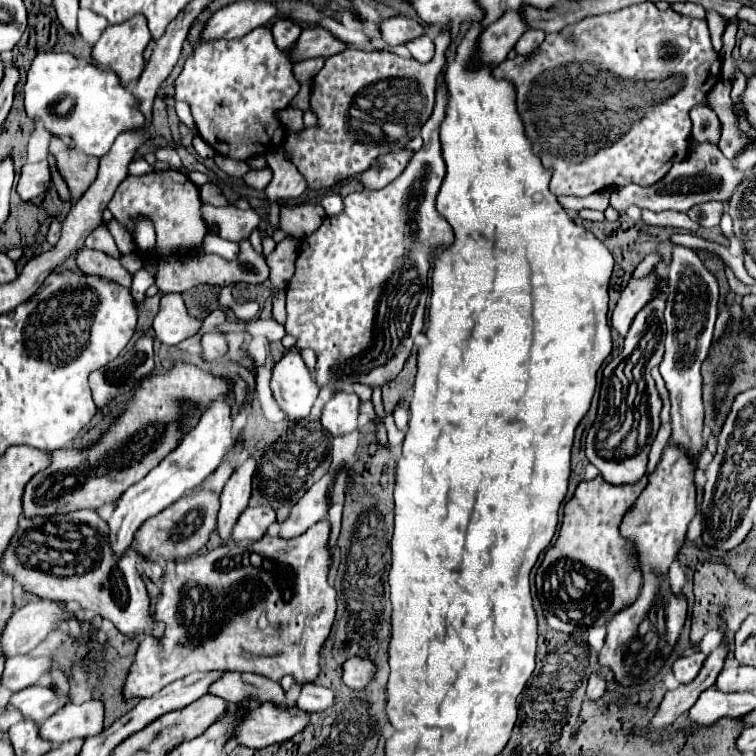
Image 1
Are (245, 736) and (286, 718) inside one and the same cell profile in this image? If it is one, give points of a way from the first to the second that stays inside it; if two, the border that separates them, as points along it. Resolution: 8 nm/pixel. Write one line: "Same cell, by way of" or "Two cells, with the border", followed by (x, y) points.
Same cell, by way of (264, 727)

